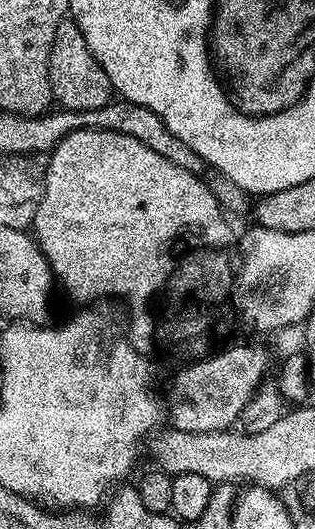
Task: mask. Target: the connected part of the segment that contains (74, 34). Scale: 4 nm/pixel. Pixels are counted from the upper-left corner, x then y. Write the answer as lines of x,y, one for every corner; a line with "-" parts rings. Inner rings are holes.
71,18
61,20
55,30
55,42
51,46
49,59
49,77
54,101
70,112
99,110
99,106
107,106
115,96
103,66
99,66
95,54
91,54
91,46
87,46
87,38
83,38
83,30
79,30

